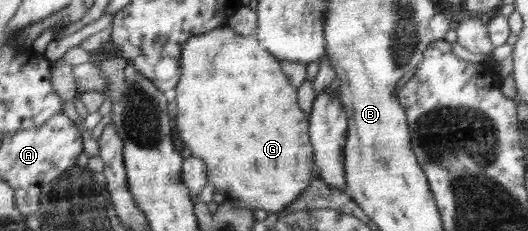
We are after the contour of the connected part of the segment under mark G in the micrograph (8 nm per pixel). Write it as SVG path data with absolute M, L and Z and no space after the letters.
M227 26L215 28L206 34L189 37L187 44L183 45L183 51L181 51L181 70L181 78L174 88L177 104L175 124L179 132L179 138L191 150L191 154L204 161L208 182L211 182L214 188L223 193L225 201L233 203L235 206L253 210L265 209L268 213L284 212L307 189L311 176L318 176L318 173L314 170L313 148L309 144L311 142L309 140L309 118L299 108L297 104L297 88L291 86L291 82L285 78L281 63L260 44L257 37L253 35L248 37L241 36Z

